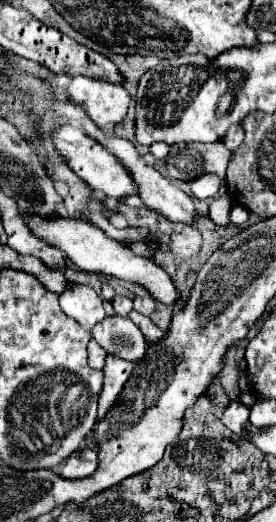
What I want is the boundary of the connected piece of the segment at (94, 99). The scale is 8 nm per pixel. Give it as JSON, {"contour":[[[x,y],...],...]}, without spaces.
{"contour":[[[73,77],[69,85],[69,101],[79,105],[95,125],[115,127],[127,117],[131,95],[123,85],[103,83],[91,77]]]}

